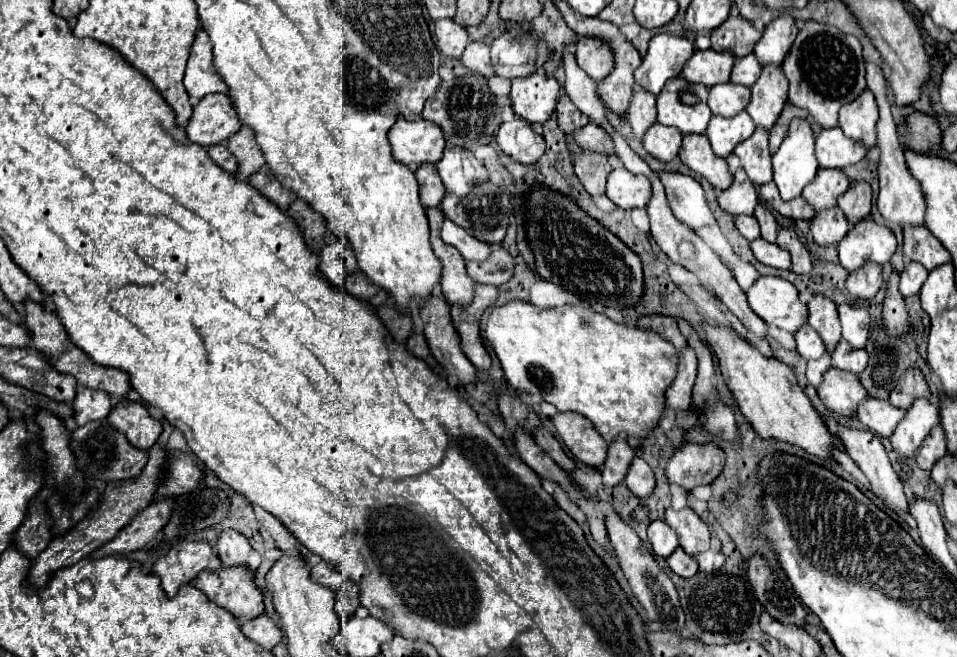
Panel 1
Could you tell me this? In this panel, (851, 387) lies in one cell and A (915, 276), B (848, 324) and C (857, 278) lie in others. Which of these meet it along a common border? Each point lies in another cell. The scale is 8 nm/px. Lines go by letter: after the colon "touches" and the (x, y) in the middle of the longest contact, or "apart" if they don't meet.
A: apart
B: apart
C: apart

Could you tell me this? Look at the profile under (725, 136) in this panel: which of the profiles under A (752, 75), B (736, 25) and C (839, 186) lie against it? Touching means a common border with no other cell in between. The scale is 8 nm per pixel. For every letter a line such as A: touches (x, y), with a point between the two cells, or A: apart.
A: apart
B: apart
C: apart

